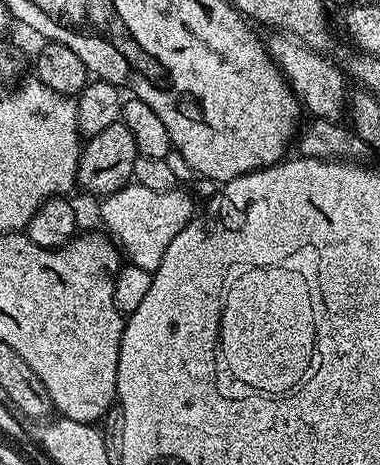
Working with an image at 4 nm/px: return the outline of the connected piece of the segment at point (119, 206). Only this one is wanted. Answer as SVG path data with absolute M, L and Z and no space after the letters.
M129 182L122 190L99 201L100 216L104 219L103 231L116 241L127 263L129 260L145 274L155 272L158 262L162 262L162 254L166 254L166 246L174 242L178 230L192 221L192 196L180 191L179 187L172 188L169 192L146 190L146 186Z

